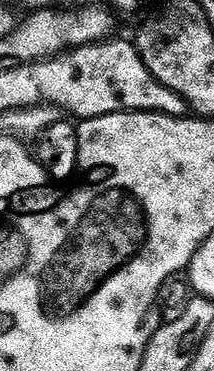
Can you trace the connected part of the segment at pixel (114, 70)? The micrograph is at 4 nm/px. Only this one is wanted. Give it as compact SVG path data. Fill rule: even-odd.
M131 40L99 41L91 45L75 46L79 53L84 53L84 57L80 57L80 73L72 73L72 77L80 77L80 101L74 102L71 108L73 114L77 114L84 121L115 113L125 115L163 113L169 117L189 116L188 104L177 93L167 89L150 72Z

